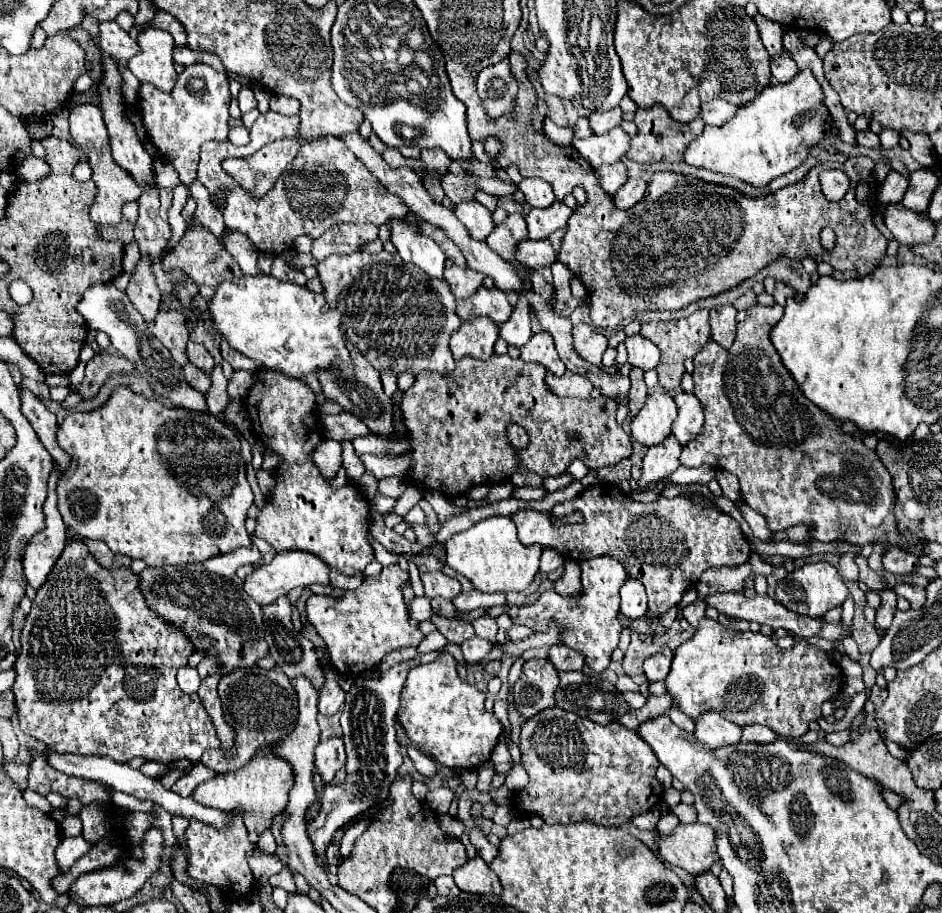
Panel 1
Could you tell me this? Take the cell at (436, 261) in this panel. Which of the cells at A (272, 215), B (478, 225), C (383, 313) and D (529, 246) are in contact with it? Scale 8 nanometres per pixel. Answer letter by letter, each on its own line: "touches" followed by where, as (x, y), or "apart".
A: touches (396, 217)
B: apart
C: touches (418, 267)
D: apart

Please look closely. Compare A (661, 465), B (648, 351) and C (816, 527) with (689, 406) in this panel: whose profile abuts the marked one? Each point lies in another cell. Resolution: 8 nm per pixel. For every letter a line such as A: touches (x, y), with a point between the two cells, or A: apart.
A: touches (676, 439)
B: apart
C: touches (703, 418)

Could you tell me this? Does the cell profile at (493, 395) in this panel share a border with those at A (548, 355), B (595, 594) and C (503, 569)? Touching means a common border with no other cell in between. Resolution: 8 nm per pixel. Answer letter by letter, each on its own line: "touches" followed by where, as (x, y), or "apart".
A: touches (535, 362)
B: apart
C: apart

